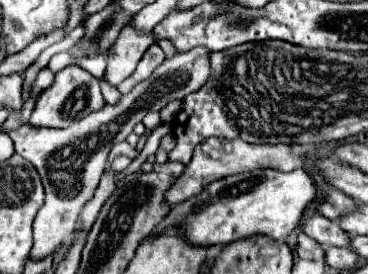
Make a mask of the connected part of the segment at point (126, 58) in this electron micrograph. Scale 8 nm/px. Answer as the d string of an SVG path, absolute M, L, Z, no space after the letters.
M127 23L121 29L115 45L109 49L105 79L111 85L119 85L135 71L139 59L153 43L155 43L153 31L139 31L131 23Z

